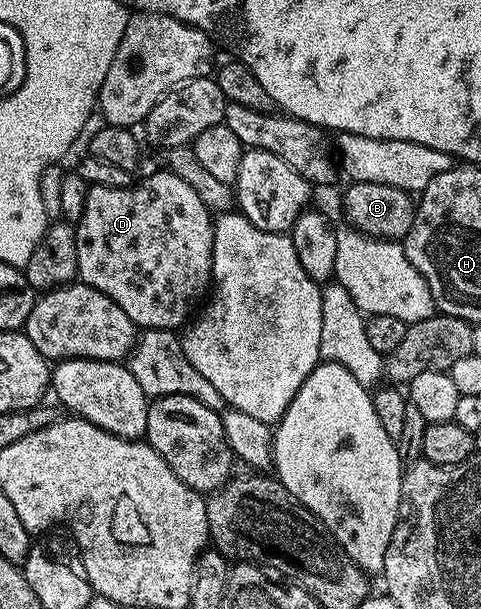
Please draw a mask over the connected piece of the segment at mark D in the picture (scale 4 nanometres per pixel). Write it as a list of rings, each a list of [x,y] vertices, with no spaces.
[[[167,169],[159,170],[154,172],[149,179],[144,179],[141,183],[139,180],[131,187],[89,186],[86,209],[82,213],[79,223],[75,224],[76,240],[78,241],[78,269],[80,270],[78,279],[79,282],[106,293],[106,297],[110,297],[110,301],[117,303],[122,309],[122,313],[126,313],[126,317],[130,317],[130,321],[136,324],[137,328],[153,327],[154,329],[171,331],[183,328],[189,322],[190,316],[193,314],[192,306],[200,298],[202,298],[201,300],[205,298],[204,290],[207,287],[209,290],[212,283],[212,224],[214,215],[213,212],[208,210],[208,206],[204,204],[202,197],[186,181],[182,181],[182,177],[178,177],[173,171]]]

